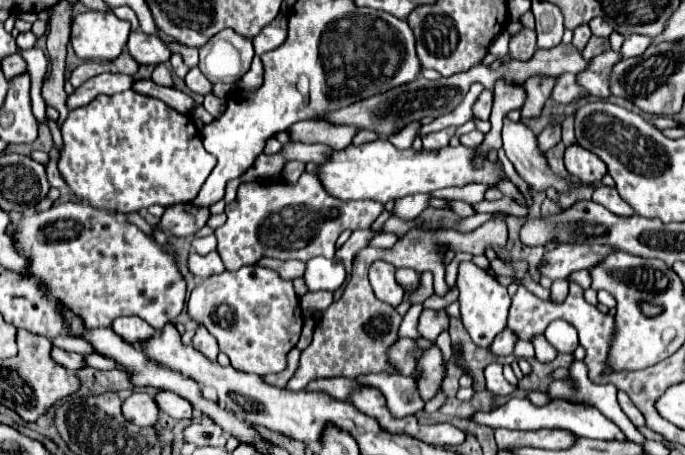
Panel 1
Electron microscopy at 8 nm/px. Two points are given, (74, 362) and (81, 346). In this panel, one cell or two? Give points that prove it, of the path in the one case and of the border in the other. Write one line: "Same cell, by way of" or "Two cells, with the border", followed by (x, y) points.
Two cells, with the border (53, 346), (65, 349), (66, 351), (79, 353), (85, 355), (86, 357)

